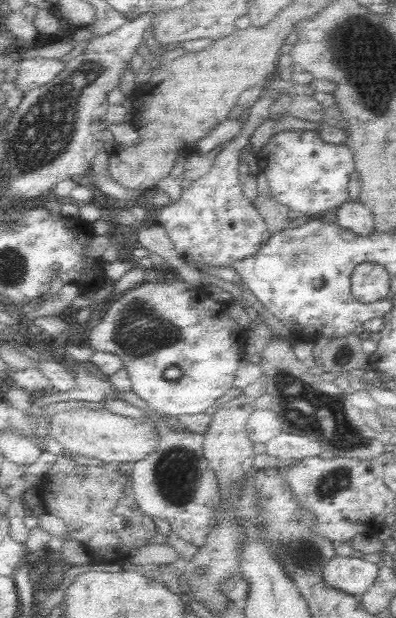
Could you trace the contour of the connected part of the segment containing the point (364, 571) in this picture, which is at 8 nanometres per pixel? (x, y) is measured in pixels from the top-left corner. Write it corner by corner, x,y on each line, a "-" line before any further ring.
336,556
323,570
323,579
329,585
339,588
350,595
360,597
373,586
380,568
361,558

